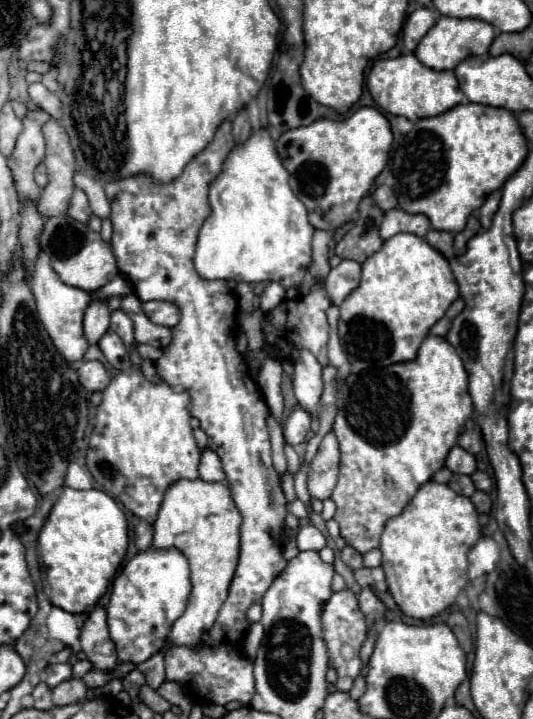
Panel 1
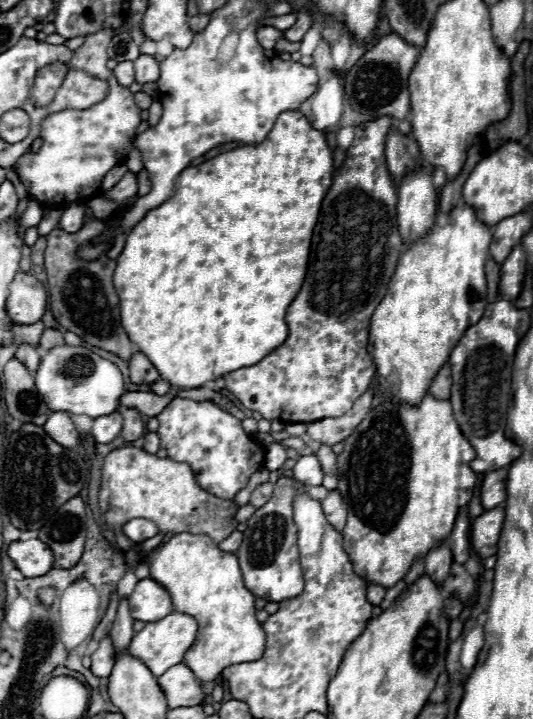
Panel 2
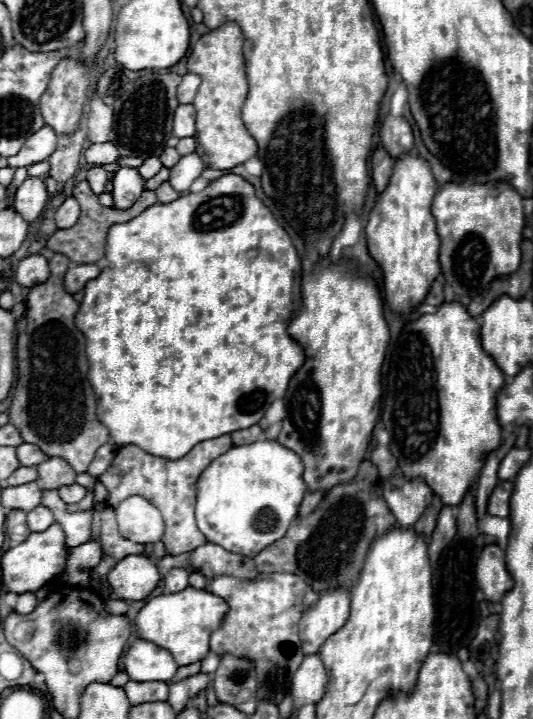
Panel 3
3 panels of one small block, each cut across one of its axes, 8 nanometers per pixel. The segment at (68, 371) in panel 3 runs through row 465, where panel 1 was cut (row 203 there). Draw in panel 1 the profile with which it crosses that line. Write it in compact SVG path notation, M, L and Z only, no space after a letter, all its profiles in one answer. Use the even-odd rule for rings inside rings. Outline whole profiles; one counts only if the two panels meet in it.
M74 188L74 194L70 198L70 206L68 206L66 214L70 218L76 218L78 222L88 224L88 220L92 218L92 210L90 210L90 202L88 202L88 196L86 196L84 190Z

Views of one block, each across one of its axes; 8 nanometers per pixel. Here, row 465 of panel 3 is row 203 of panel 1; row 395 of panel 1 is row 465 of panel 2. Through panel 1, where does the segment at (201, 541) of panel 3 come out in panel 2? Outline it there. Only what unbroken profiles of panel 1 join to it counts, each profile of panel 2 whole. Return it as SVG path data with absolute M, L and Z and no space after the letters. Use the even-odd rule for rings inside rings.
M176 398L156 418L160 422L160 448L168 450L170 460L188 464L196 482L218 498L234 498L248 484L250 476L262 468L266 450L244 432L238 418L216 408L216 404L196 404L194 400Z

